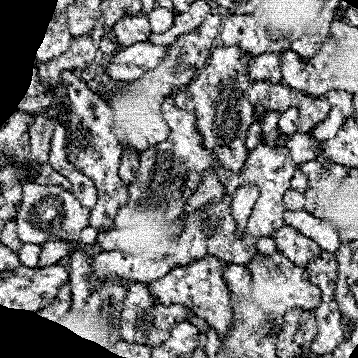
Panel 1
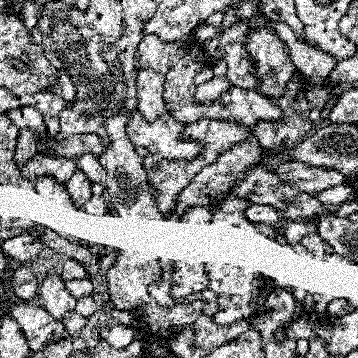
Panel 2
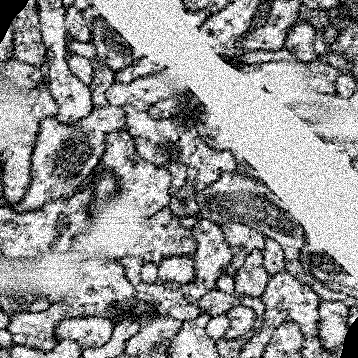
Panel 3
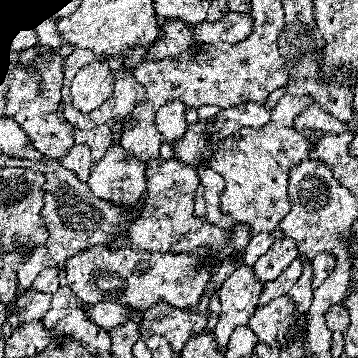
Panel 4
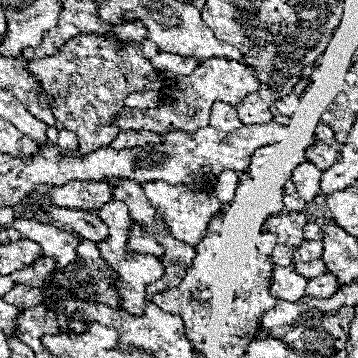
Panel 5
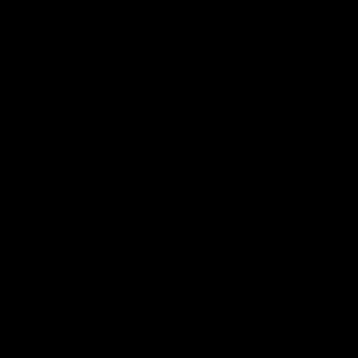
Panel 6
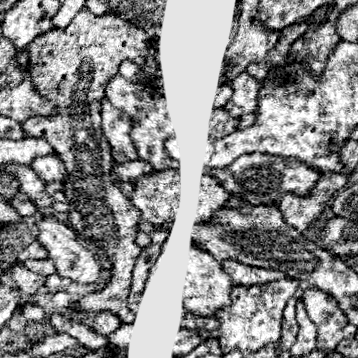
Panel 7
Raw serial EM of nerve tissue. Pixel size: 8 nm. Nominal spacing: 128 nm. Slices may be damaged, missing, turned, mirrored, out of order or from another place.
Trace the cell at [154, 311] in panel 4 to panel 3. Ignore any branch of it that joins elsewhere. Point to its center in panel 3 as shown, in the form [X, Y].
[269, 37]

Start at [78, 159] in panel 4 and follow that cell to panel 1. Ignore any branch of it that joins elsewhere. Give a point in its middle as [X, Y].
[266, 67]

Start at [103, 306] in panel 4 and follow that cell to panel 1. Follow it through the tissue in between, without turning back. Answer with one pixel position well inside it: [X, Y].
[160, 19]

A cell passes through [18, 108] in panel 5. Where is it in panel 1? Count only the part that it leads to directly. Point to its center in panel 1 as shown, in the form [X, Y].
[174, 354]

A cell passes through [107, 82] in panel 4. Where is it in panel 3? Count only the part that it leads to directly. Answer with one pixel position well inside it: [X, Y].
[241, 317]

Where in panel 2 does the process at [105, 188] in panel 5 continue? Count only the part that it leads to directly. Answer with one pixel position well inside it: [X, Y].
[311, 180]

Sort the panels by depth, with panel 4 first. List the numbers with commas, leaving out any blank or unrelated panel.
4, 3, 1, 7, 2, 5

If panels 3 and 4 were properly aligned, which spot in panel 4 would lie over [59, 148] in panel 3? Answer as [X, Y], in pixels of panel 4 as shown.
[323, 191]

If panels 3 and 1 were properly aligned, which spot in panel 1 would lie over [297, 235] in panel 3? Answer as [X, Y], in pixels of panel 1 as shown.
[255, 40]

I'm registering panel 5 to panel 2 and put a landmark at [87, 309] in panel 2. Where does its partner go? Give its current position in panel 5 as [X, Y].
[299, 275]

